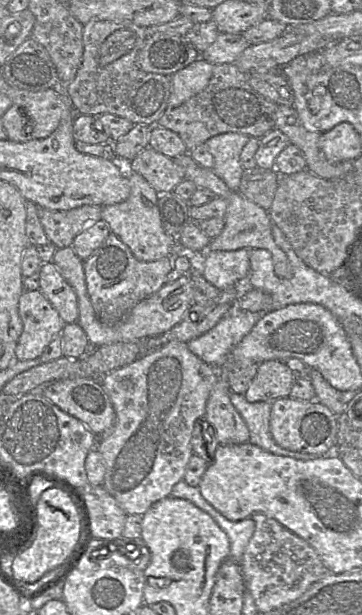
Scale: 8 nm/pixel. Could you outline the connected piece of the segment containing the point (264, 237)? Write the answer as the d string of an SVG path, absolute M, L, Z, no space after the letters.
M233 192L226 200L227 210L225 214L224 228L219 236L211 239L209 251L235 251L245 249L267 249L272 252L275 265L275 273L279 278L290 279L293 276L293 268L286 254L275 246L272 236L272 220L268 211L249 201L239 192Z

